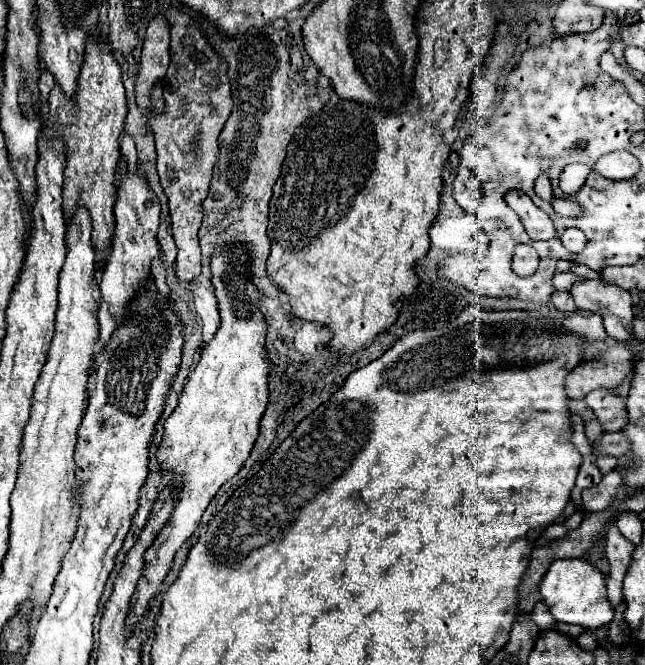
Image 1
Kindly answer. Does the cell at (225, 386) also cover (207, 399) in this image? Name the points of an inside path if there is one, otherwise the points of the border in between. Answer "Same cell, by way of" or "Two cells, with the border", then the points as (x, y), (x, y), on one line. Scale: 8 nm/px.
Same cell, by way of (219, 399)

